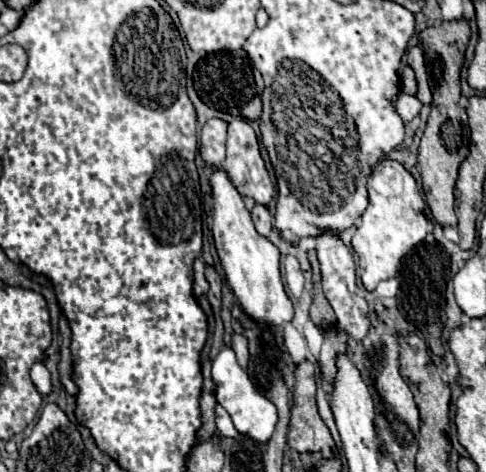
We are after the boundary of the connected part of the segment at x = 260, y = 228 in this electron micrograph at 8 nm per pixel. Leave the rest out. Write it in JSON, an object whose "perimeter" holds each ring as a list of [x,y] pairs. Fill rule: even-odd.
{"perimeter":[[[255,205],[255,207],[251,209],[251,217],[253,217],[253,225],[255,225],[257,233],[259,233],[259,235],[263,235],[263,237],[269,237],[271,229],[273,229],[269,209],[267,209],[267,207],[263,207],[263,205]]]}

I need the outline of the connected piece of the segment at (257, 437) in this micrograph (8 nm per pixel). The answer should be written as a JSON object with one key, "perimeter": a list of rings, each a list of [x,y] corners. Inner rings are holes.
{"perimeter":[[[223,347],[221,353],[213,359],[213,383],[215,383],[217,403],[231,415],[235,429],[241,435],[247,435],[249,439],[253,439],[255,443],[267,443],[273,437],[273,431],[277,425],[277,409],[267,397],[263,397],[255,389],[249,375],[239,367],[233,349]]]}

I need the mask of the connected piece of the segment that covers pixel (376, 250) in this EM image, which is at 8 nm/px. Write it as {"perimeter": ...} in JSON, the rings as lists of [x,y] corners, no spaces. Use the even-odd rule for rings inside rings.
{"perimeter":[[[383,159],[371,173],[369,181],[369,207],[361,215],[361,225],[353,235],[353,249],[359,255],[361,281],[365,289],[373,291],[379,281],[391,279],[409,249],[425,240],[433,232],[433,223],[425,219],[425,201],[419,195],[413,175],[397,161]]]}

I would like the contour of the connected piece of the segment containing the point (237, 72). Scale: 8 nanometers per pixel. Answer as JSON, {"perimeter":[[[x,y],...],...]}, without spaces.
{"perimeter":[[[243,49],[211,53],[199,59],[193,73],[193,83],[201,101],[217,111],[225,111],[231,113],[233,117],[245,117],[251,121],[257,121],[261,117],[261,97],[255,87],[251,63]]]}

